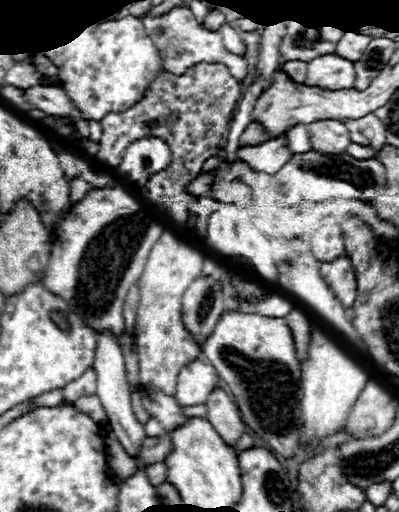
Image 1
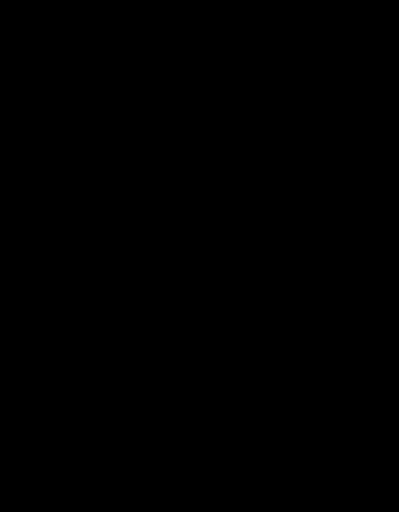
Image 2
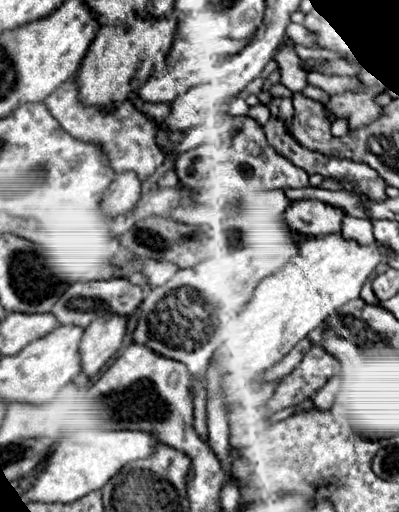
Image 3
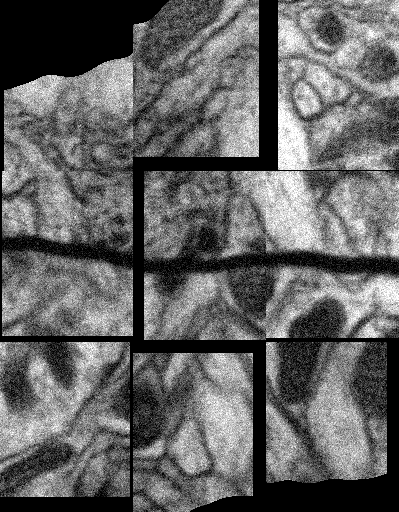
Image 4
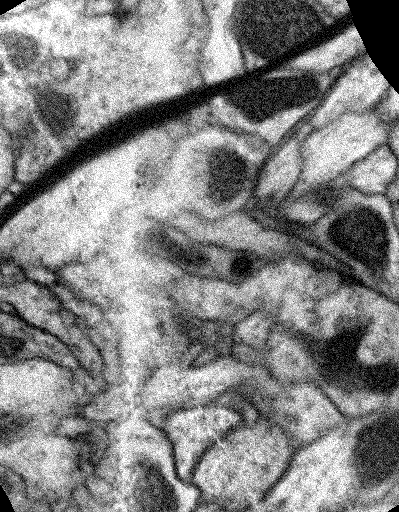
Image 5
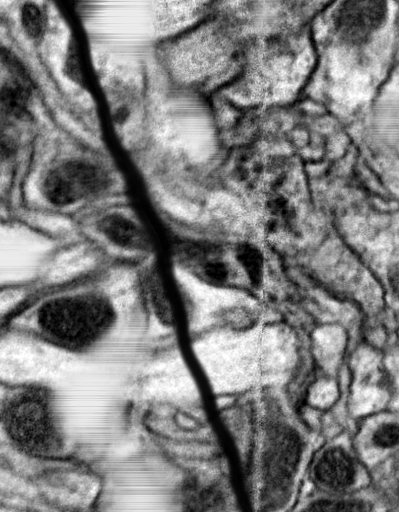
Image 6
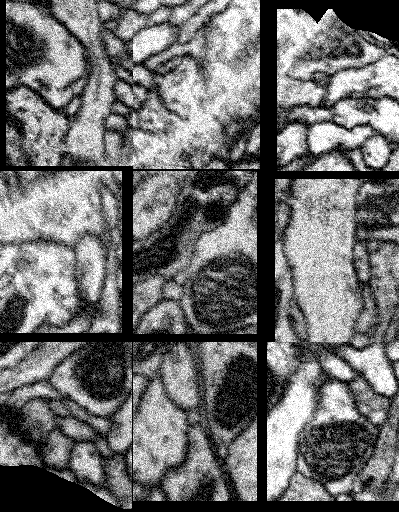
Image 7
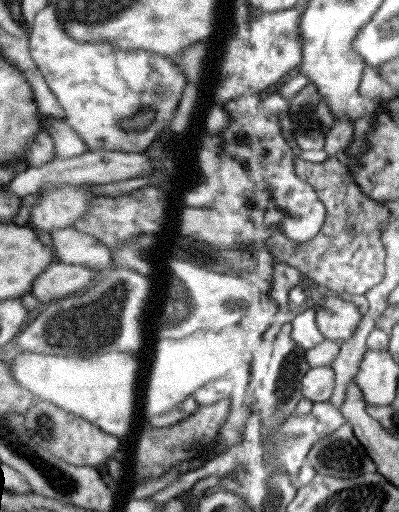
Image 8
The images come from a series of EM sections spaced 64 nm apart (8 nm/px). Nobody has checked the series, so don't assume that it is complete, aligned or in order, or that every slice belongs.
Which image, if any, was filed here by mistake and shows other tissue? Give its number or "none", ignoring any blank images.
none

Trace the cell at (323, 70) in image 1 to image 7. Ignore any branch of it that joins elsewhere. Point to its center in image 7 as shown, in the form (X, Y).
(387, 114)

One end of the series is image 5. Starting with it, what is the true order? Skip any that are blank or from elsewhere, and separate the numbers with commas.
5, 4, 3, 7, 6, 8, 1

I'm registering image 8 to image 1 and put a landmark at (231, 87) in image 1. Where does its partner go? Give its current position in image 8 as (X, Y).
(364, 285)

